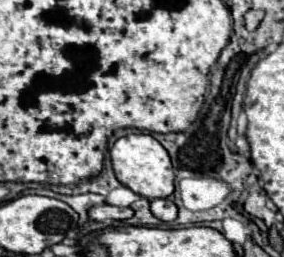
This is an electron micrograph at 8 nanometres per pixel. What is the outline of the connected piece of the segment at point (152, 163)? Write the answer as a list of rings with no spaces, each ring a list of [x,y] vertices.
[[[130,133],[120,137],[114,147],[110,149],[112,167],[116,173],[116,179],[130,187],[134,193],[146,199],[158,199],[168,197],[174,191],[174,169],[168,157],[168,151],[148,133]]]

